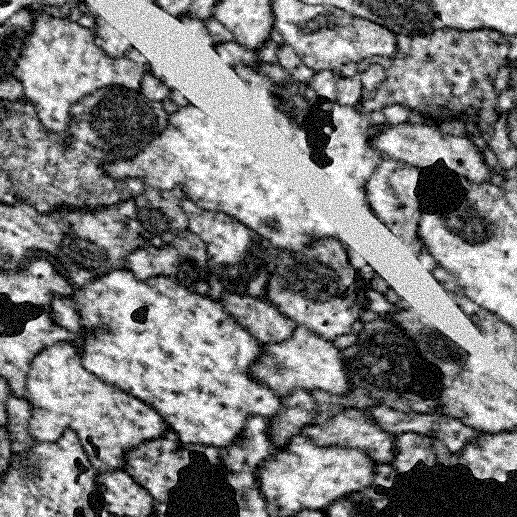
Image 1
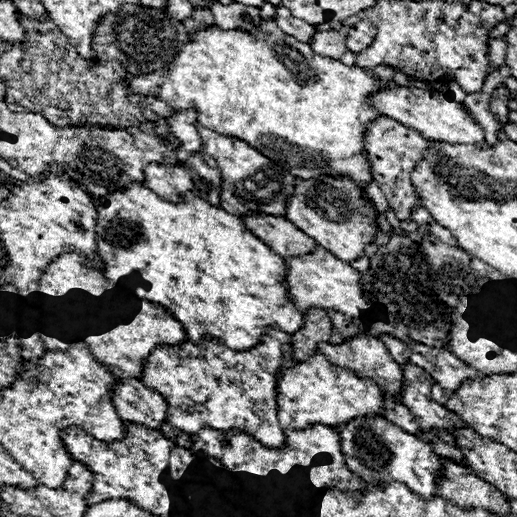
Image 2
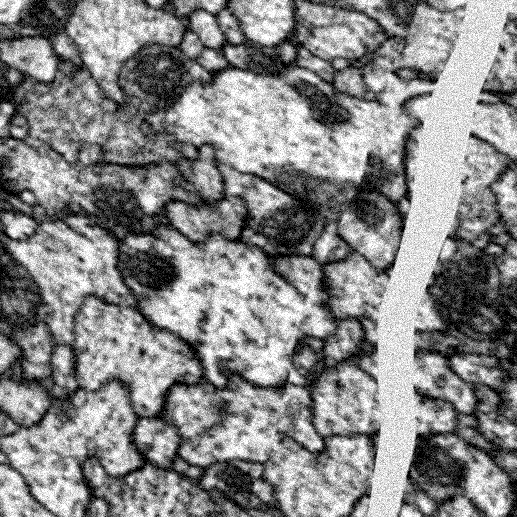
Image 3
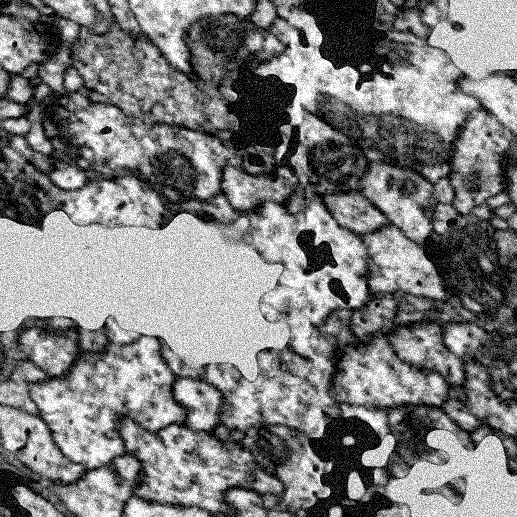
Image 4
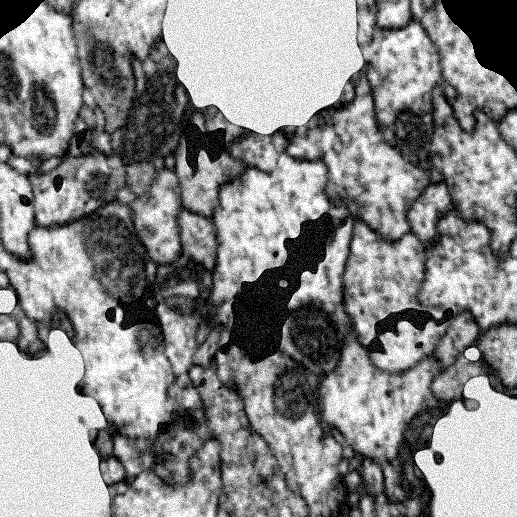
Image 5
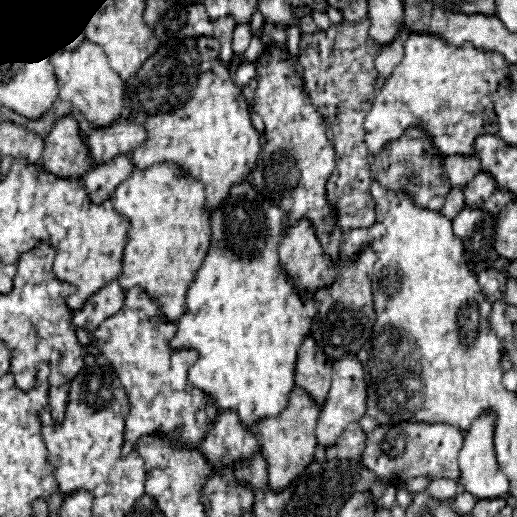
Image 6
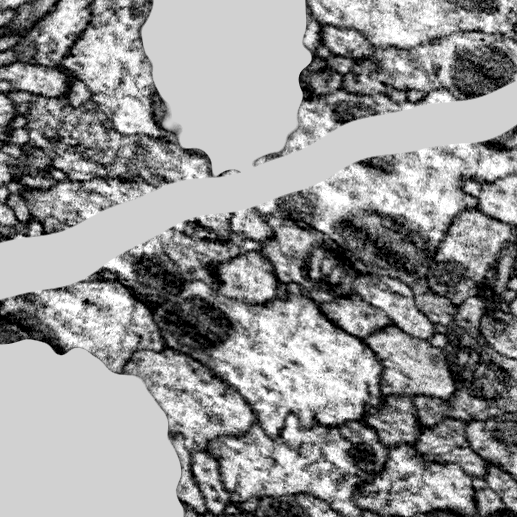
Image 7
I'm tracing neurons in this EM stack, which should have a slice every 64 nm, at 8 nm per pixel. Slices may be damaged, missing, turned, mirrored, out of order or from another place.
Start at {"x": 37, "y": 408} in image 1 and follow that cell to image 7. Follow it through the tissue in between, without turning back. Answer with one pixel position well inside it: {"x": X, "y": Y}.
{"x": 166, "y": 389}

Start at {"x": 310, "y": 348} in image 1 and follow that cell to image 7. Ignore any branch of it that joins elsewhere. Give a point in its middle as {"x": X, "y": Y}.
{"x": 413, "y": 368}

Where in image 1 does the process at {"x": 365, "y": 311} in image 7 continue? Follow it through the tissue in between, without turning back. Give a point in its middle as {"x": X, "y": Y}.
{"x": 261, "y": 319}

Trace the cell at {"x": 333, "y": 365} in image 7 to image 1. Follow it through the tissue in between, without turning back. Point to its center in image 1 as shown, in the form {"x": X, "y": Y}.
{"x": 189, "y": 360}

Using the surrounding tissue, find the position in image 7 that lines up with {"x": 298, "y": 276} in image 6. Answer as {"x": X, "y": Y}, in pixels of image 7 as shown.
{"x": 253, "y": 287}

